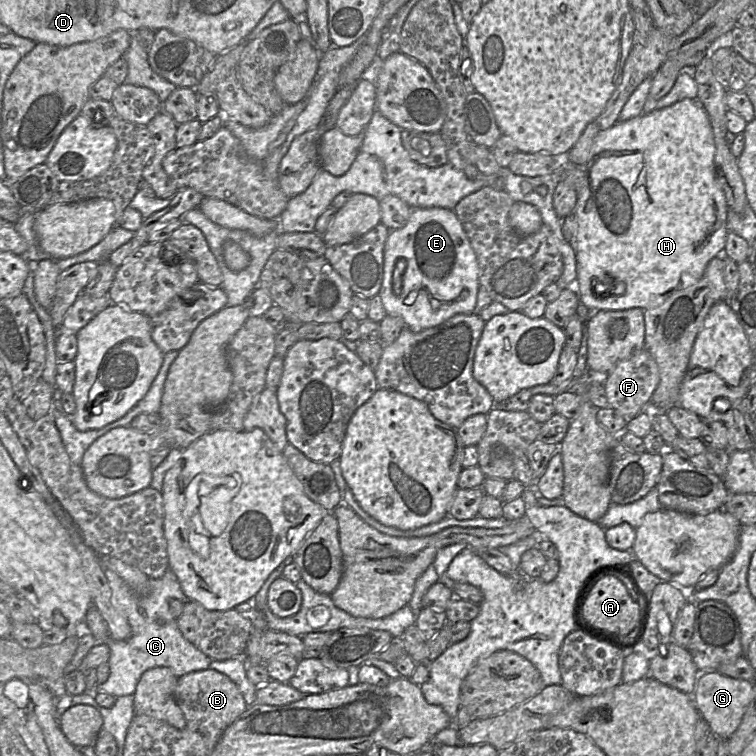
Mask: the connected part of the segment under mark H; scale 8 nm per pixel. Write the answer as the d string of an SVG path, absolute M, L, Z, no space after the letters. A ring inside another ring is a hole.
M685 98L668 107L642 113L626 121L616 122L595 137L590 150L590 160L585 165L587 170L586 184L577 194L577 202L573 212L577 221L577 232L573 241L576 254L576 289L581 303L594 312L630 308L646 310L662 303L673 291L682 290L695 284L702 277L709 261L714 257L723 256L721 254L725 248L728 232L726 228L728 206L725 195L715 180L714 157L713 128L705 108L697 99ZM613 282L625 283L623 294L611 294Z

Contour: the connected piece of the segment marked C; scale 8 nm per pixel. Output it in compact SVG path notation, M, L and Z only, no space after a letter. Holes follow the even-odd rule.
M105 567L103 571L112 591L111 603L128 620L131 636L124 641L108 638L104 642L110 647L108 660L110 674L105 683L95 686L88 694L93 698L99 693L114 697L132 695L143 673L156 667L167 667L178 678L191 672L209 669L211 658L184 638L178 628L177 619L170 613L171 599L178 599L183 603L189 601L176 575L170 569L161 578L149 578L146 595L134 592L114 571ZM159 618L164 619L165 625L161 626L157 623Z

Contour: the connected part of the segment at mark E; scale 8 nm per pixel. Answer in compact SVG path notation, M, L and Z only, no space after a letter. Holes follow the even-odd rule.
M416 208L412 210L406 225L391 230L384 247L383 280L378 295L387 315L400 317L405 327L413 332L435 327L456 314L470 314L476 309L479 284L479 265L476 254L452 209ZM399 258L406 260L402 278L401 293L396 295L392 289L393 269Z

